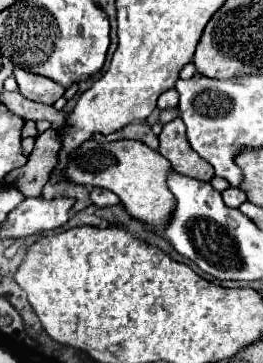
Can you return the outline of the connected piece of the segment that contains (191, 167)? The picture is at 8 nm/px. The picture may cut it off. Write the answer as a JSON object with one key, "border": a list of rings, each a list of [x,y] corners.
{"border":[[[177,117],[163,125],[159,135],[159,153],[171,163],[171,167],[187,177],[209,181],[213,177],[211,163],[203,163],[191,147],[187,147],[187,137],[183,131],[183,121]]]}

